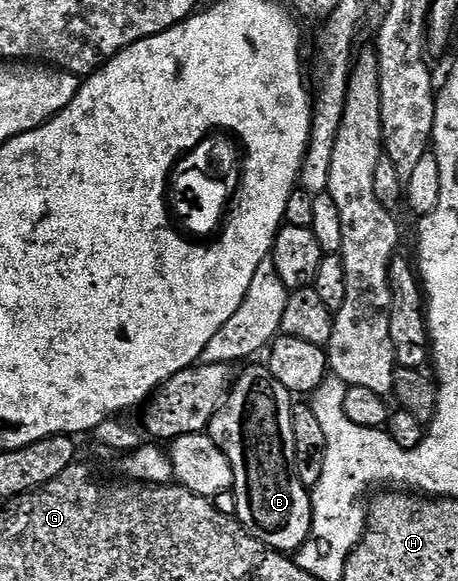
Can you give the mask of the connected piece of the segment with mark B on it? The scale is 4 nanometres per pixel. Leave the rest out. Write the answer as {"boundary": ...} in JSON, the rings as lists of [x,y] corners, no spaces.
{"boundary":[[[264,364],[252,365],[248,366],[250,369],[242,377],[240,374],[234,380],[224,405],[213,416],[207,432],[225,452],[233,468],[232,493],[238,500],[236,520],[267,548],[293,555],[313,531],[313,499],[310,490],[299,483],[299,475],[295,471],[295,431],[291,431],[291,411],[295,397]]]}

